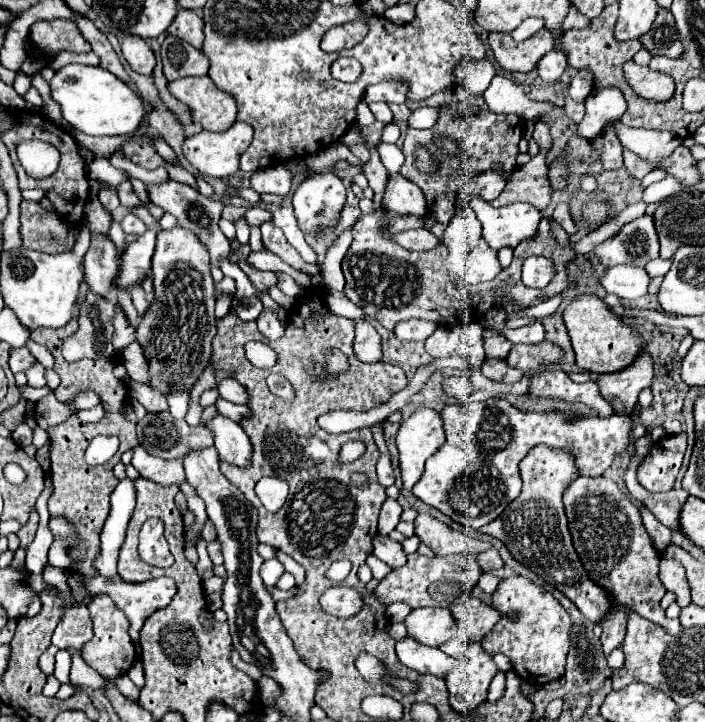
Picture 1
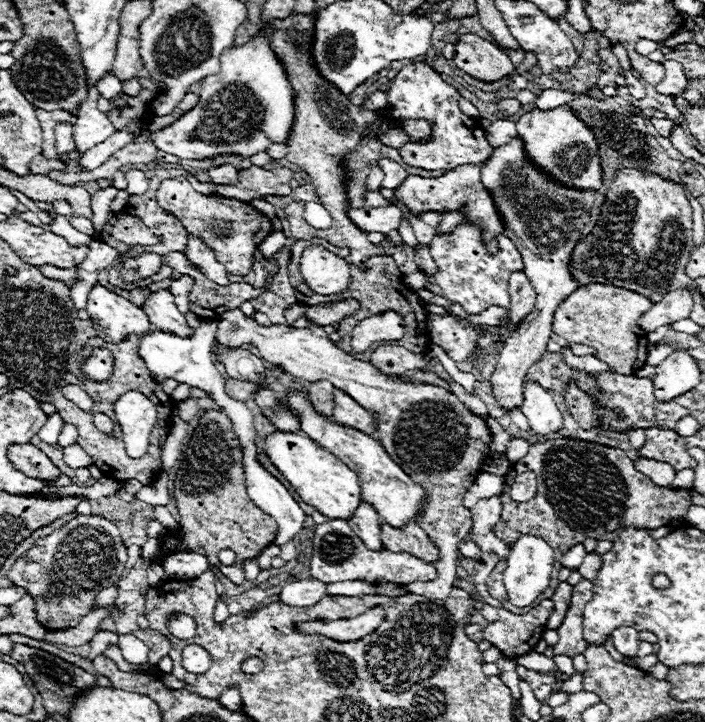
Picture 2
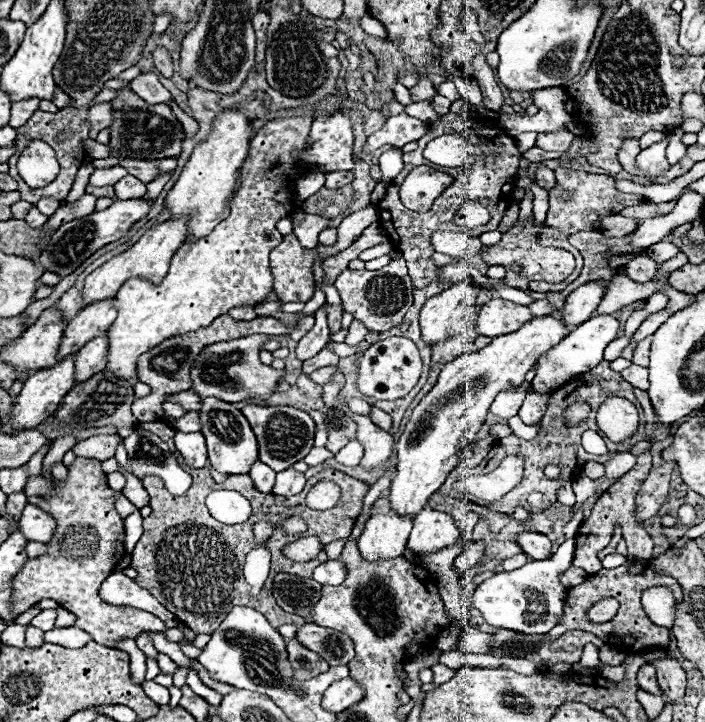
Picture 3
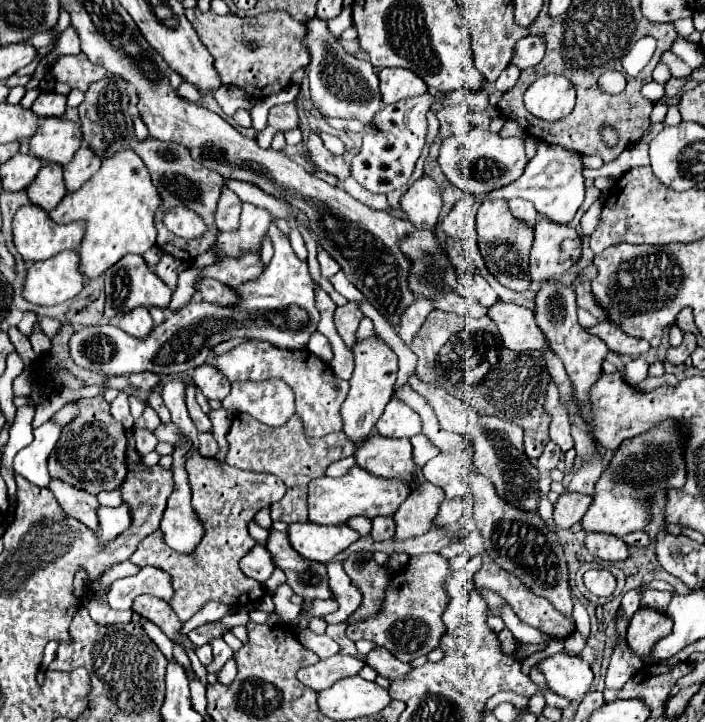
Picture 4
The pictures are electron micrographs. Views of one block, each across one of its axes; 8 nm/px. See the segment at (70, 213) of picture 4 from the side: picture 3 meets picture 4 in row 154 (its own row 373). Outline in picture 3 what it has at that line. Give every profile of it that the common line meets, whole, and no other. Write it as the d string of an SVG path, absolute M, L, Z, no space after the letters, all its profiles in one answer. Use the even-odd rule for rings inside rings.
M310 116L278 118L268 122L250 142L250 150L242 166L242 184L234 192L234 198L230 202L230 216L224 222L220 222L206 238L200 238L196 242L184 242L172 256L170 270L158 286L140 278L130 278L120 288L120 292L114 296L118 304L118 316L108 328L110 348L108 348L106 370L116 370L120 378L138 380L136 358L144 354L144 350L152 350L152 346L158 346L160 342L176 334L186 334L186 332L198 330L200 326L208 326L214 318L218 318L220 314L226 314L234 306L240 306L246 302L258 304L266 300L266 294L272 292L272 274L268 268L268 254L284 238L276 230L276 222L292 214L292 190L288 188L290 178L294 172L304 170L304 162L294 158L292 152L304 148L306 138L310 134L310 126L312 126Z

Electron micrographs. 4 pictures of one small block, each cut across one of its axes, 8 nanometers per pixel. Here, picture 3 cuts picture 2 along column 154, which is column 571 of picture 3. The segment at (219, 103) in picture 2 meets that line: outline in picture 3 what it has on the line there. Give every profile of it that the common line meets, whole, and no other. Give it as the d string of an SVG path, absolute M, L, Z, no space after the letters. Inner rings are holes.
M556 130L548 134L538 134L536 146L546 152L566 152L574 140L576 136L570 130Z

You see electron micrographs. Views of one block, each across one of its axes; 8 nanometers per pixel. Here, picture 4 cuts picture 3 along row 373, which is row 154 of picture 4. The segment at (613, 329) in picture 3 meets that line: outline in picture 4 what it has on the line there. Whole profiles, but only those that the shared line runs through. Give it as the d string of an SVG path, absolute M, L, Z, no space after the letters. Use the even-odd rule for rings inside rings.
M540 142L536 156L528 162L524 174L516 182L508 184L504 188L498 188L496 192L484 194L484 196L492 196L492 198L500 196L500 198L506 198L506 200L510 200L514 196L520 196L524 200L530 200L536 206L536 210L542 216L550 218L552 222L568 224L584 202L584 192L586 190L584 190L584 174L582 174L584 172L584 162L582 162L582 158L584 158L582 152L564 150L560 146L548 146L548 144Z

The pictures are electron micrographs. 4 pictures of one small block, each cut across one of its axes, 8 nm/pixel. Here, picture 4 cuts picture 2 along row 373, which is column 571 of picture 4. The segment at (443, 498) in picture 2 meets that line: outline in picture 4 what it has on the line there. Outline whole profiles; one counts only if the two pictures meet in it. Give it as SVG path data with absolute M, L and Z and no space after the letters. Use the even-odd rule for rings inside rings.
M552 278L548 282L540 284L540 290L536 292L536 322L540 326L540 330L544 332L544 336L548 338L548 344L552 348L552 352L556 356L560 356L560 360L566 366L566 372L574 384L576 390L576 398L580 400L582 408L582 416L584 420L588 420L588 388L600 378L602 374L602 362L606 358L608 346L598 338L592 336L586 328L582 328L578 324L578 316L576 316L578 304L576 304L576 292L572 286L566 286L562 280Z

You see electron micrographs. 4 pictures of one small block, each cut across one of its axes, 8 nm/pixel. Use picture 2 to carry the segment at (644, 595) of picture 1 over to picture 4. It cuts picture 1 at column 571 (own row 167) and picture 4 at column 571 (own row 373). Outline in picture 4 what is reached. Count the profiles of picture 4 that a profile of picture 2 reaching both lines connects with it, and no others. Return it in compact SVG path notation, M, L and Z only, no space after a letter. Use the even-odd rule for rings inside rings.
M564 492L558 502L554 504L554 522L558 528L572 528L572 524L580 522L582 516L586 514L588 506L592 504L592 498L590 496L584 496L584 494L570 494L570 492Z

